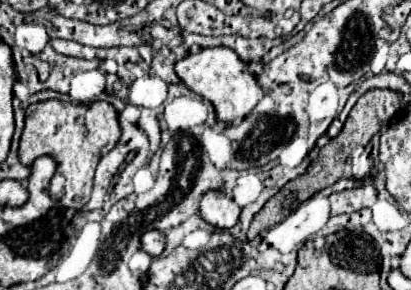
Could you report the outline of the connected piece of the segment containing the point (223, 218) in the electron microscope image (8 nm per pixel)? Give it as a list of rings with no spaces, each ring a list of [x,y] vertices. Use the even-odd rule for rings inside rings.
[[[207,191],[201,197],[201,217],[217,227],[217,229],[231,229],[239,219],[241,207],[221,191]]]

